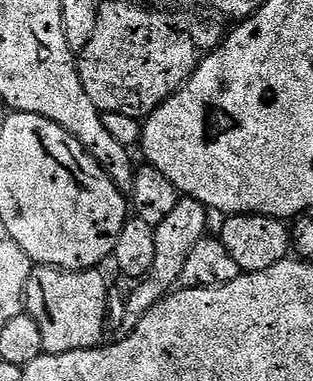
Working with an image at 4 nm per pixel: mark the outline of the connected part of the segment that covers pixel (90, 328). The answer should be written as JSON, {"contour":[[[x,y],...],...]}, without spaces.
{"contour":[[[40,265],[39,275],[41,275],[41,285],[47,287],[47,303],[51,309],[51,325],[47,325],[47,342],[43,344],[44,353],[68,353],[69,351],[81,351],[82,349],[94,349],[104,340],[103,332],[107,329],[107,281],[102,277],[99,269],[82,269],[76,273],[70,273],[68,269],[52,269],[50,265]]]}

